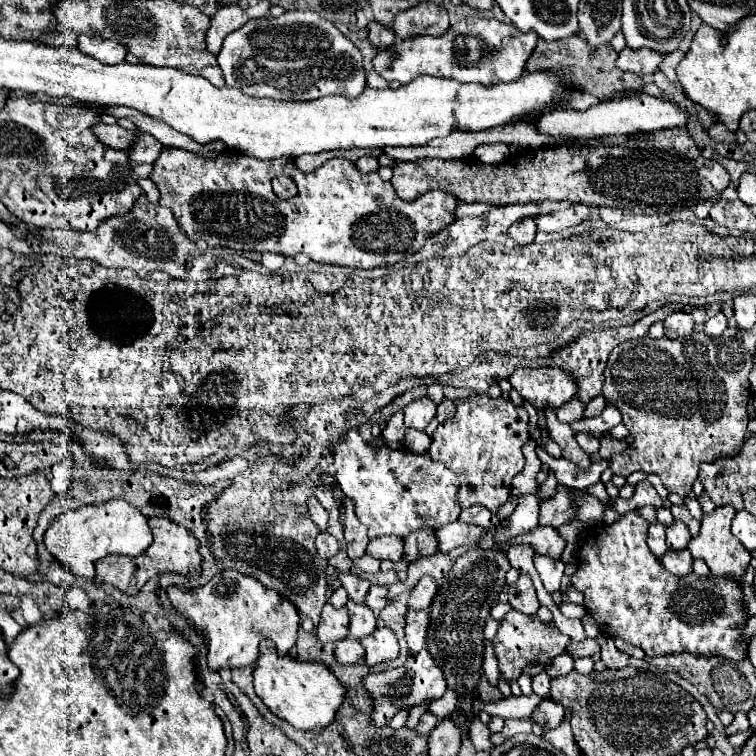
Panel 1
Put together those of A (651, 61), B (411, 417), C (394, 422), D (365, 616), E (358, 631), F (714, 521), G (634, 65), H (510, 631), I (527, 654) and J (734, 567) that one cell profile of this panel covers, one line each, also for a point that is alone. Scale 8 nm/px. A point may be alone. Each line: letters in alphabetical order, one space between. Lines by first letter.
A G
B
C
D E
F J
H I

